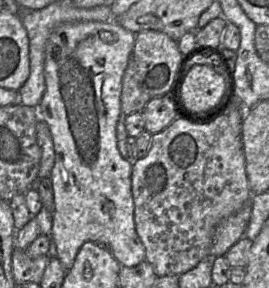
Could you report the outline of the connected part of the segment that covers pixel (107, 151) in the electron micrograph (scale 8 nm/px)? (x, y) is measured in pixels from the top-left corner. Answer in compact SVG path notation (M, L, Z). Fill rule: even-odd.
M112 19L105 22L82 21L60 24L52 30L46 43L44 59L45 91L37 108L40 120L43 120L49 127L55 151L55 162L50 174L54 195L54 210L52 229L49 237L54 240L57 258L66 271L71 269L79 249L88 241L97 243L109 249L113 257L122 266L135 267L145 260L145 247L137 235L134 222L134 202L131 190L131 172L132 162L134 160L124 159L120 155L116 139L116 125L122 112L120 102L122 77L129 63L135 38L135 33L125 29Z

